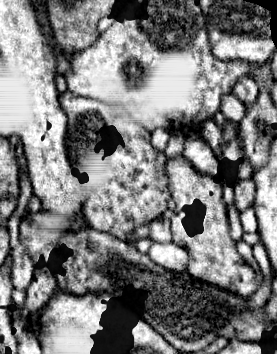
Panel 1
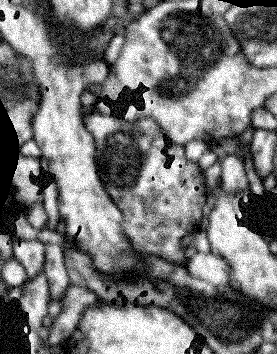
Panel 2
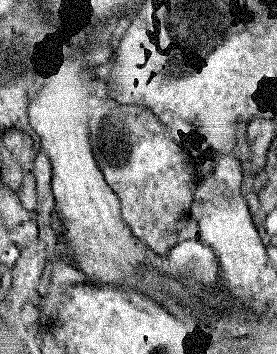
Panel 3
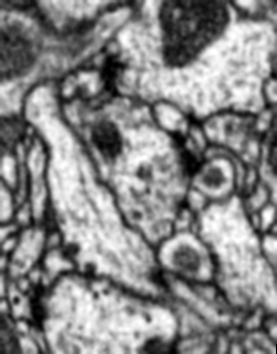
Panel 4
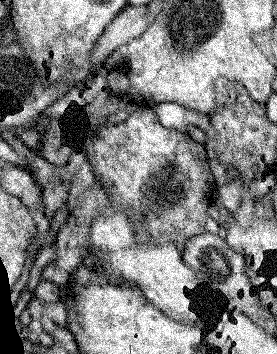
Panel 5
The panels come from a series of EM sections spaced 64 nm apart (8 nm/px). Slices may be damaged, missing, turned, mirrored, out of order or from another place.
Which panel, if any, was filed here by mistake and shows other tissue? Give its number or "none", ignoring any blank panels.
none

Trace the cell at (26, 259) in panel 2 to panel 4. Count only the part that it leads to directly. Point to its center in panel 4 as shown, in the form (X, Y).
(23, 220)

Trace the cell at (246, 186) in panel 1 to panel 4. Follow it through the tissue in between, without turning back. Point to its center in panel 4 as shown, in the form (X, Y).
(254, 202)

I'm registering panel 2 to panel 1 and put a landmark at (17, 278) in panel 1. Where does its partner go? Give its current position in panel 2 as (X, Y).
(52, 299)

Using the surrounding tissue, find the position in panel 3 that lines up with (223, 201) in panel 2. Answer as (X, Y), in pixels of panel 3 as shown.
(215, 191)

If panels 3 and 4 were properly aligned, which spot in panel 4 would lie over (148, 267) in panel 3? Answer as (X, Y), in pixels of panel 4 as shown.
(142, 258)

